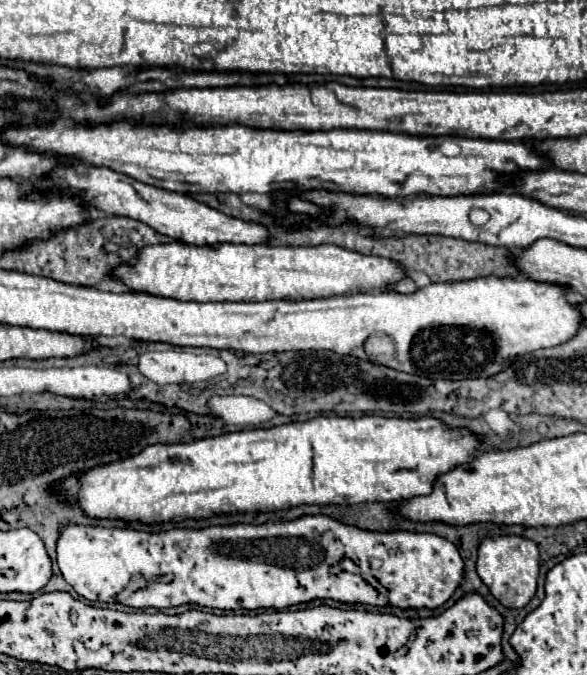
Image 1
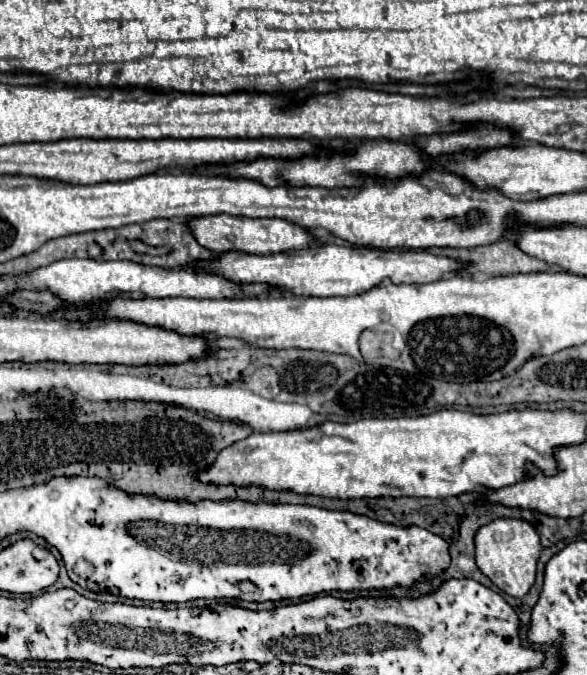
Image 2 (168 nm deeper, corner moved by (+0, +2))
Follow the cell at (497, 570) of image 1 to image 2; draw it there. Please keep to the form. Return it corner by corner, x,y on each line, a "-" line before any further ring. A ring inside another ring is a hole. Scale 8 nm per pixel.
495,519
483,525
475,533
475,547
477,547
477,567
487,575
501,591
513,597
525,597
535,581
537,559
541,551
539,535
531,523
523,519

